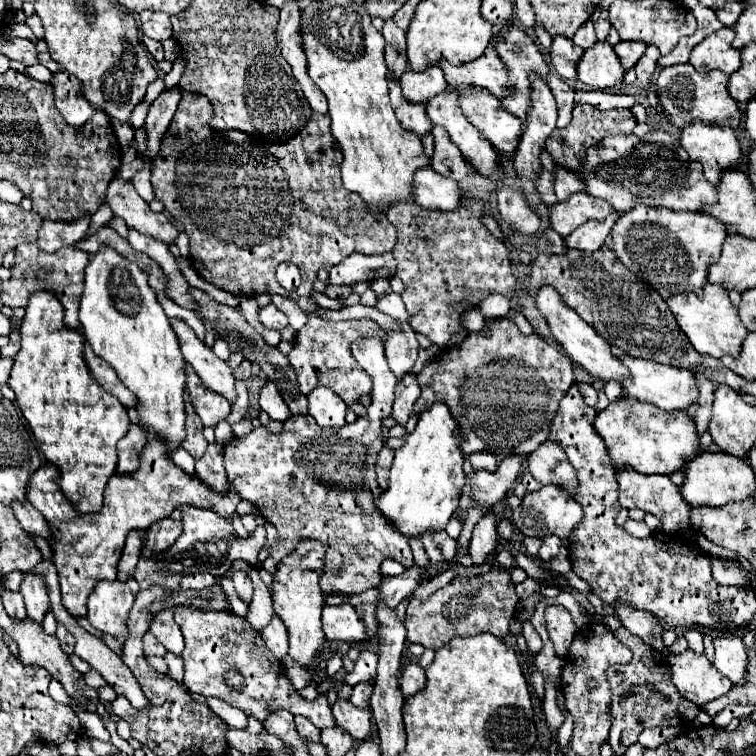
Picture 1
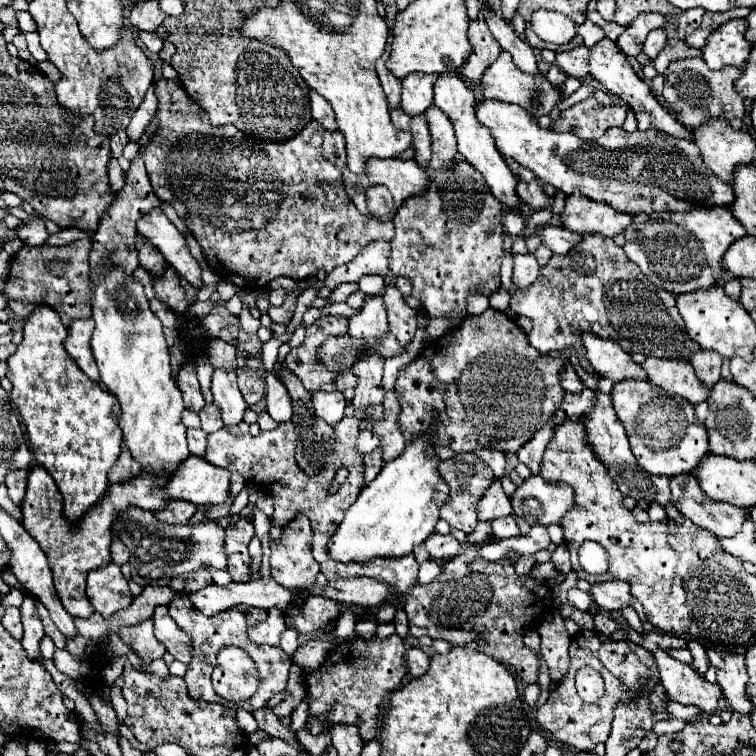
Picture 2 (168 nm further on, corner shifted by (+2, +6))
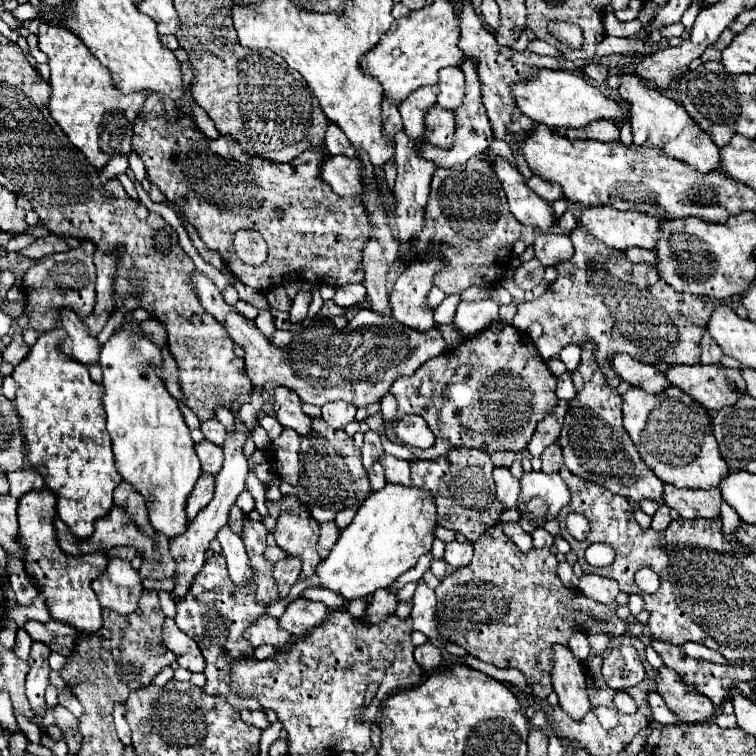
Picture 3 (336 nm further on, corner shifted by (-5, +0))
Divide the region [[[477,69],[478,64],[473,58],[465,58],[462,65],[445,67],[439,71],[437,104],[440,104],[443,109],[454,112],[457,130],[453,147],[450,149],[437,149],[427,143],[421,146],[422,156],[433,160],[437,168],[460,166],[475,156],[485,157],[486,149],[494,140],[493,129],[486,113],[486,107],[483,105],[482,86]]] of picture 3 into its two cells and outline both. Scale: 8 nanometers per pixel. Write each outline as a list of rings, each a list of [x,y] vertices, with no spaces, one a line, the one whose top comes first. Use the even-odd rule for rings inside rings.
[[[465,58],[465,62],[462,62],[462,65],[459,67],[465,76],[465,98],[463,105],[454,112],[457,130],[453,147],[442,150],[434,148],[434,146],[430,146],[430,144],[427,143],[421,146],[422,156],[433,160],[437,168],[460,166],[475,156],[485,157],[486,149],[489,148],[488,146],[492,143],[492,140],[494,140],[493,129],[486,113],[486,107],[483,105],[482,86],[477,72],[478,64],[473,58]]]
[[[459,66],[445,67],[439,71],[437,104],[456,112],[465,98],[465,76]]]

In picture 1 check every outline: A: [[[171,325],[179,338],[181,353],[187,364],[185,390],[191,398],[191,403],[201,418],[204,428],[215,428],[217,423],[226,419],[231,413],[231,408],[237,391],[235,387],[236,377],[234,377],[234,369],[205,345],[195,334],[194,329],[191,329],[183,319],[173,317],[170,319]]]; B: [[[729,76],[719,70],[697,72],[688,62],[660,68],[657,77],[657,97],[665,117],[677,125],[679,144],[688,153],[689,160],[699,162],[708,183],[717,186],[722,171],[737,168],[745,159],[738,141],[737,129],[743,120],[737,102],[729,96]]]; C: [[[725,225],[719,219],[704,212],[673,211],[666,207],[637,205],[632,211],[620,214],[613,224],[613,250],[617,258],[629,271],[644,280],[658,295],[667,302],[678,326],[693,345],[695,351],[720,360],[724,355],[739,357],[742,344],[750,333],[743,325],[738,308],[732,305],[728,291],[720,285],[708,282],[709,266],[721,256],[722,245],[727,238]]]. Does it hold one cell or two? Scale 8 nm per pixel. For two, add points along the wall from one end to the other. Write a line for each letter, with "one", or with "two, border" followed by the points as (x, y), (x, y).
A: two, border (187, 367), (209, 389), (215, 390), (231, 404)
B: two, border (736, 129), (725, 125), (692, 121), (677, 131)
C: two, border (708, 282), (697, 291), (680, 291), (663, 299)

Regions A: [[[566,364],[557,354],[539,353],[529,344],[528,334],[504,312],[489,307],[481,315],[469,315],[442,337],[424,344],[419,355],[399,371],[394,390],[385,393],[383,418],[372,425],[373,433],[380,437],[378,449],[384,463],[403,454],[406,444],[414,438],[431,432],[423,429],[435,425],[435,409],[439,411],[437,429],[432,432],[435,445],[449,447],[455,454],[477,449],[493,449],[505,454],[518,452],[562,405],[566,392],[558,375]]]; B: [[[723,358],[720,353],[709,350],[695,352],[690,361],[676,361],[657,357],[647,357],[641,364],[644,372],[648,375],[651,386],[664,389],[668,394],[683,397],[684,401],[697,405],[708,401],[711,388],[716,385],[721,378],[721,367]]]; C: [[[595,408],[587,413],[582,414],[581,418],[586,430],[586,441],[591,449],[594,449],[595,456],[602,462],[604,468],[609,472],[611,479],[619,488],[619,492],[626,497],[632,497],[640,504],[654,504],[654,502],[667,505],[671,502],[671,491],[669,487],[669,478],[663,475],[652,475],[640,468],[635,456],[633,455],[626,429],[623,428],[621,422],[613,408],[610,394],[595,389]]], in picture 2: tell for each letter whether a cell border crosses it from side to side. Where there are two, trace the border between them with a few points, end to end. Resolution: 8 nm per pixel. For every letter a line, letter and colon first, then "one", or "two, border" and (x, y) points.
A: two, border (394, 390), (399, 404), (398, 428), (406, 443)
B: two, border (690, 361), (698, 378), (710, 388)
C: one

